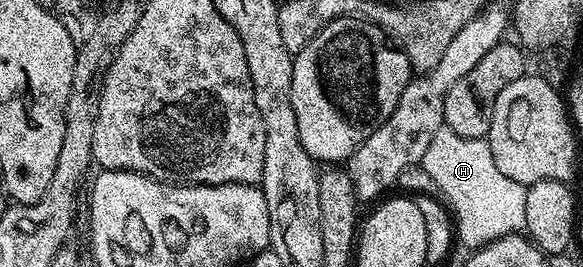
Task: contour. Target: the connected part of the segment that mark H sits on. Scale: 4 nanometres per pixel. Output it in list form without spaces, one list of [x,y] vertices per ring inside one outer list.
[[[443,126],[427,146],[422,165],[438,189],[442,189],[444,203],[450,208],[454,220],[455,234],[468,249],[484,247],[496,239],[525,230],[528,187],[518,181],[510,181],[510,177],[494,165],[494,153],[490,153],[487,138],[458,137],[458,133]]]

